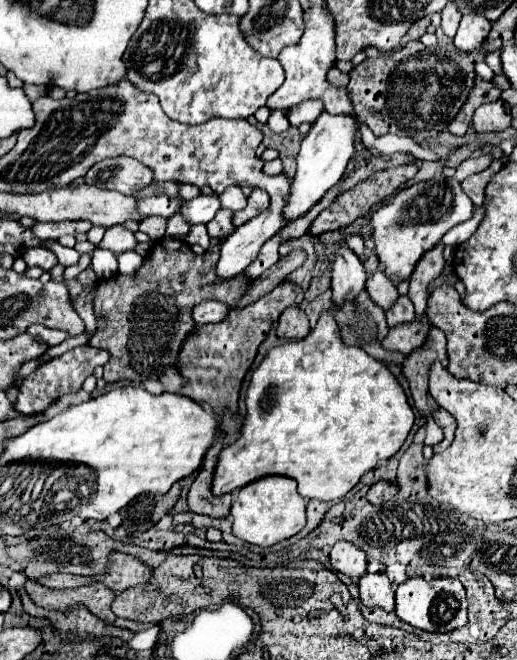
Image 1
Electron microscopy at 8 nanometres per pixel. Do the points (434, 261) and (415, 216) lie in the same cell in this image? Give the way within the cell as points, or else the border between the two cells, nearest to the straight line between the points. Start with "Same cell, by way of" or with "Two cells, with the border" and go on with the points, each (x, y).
Two cells, with the border (409, 280), (420, 258), (426, 252), (432, 250), (434, 246), (441, 243)

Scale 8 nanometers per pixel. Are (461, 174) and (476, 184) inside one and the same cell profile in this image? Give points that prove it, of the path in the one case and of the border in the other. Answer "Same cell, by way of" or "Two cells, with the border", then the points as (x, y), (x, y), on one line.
Two cells, with the border (461, 183), (464, 180), (466, 180), (466, 178), (472, 176), (472, 174), (477, 174), (486, 170), (486, 168), (490, 166), (493, 160)

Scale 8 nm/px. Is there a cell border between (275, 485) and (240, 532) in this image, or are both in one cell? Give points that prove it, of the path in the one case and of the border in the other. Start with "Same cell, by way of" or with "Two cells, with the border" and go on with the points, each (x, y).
Same cell, by way of (279, 499), (262, 522)

